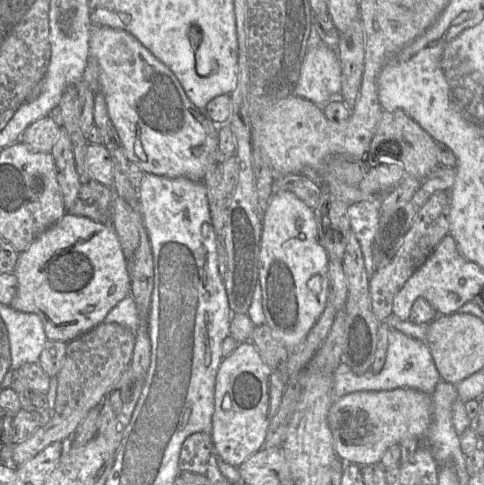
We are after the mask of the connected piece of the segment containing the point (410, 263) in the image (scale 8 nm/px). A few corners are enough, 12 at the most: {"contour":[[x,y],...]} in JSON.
{"contour":[[436,191],[390,264],[369,278],[379,322],[449,234],[449,191]]}

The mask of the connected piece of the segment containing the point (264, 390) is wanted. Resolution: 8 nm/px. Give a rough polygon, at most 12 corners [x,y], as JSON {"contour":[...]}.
{"contour":[[252,343],[219,366],[213,448],[239,467],[264,447],[284,383]]}

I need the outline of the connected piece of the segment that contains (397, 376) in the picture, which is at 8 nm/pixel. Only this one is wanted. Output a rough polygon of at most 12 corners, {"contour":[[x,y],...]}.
{"contour":[[389,328],[386,361],[333,374],[335,399],[401,387],[431,395],[441,378],[427,343]]}

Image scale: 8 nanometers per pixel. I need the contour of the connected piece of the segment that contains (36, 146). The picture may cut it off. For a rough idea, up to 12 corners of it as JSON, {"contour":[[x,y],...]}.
{"contour":[[49,115],[32,123],[20,141],[50,153],[60,126]]}

